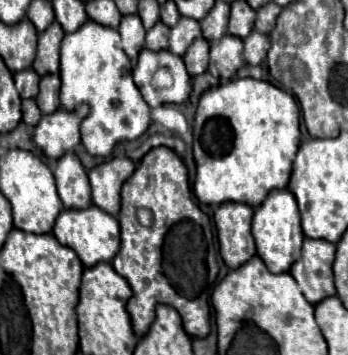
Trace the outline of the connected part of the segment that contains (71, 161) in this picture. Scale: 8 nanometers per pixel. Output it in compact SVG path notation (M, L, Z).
M67 152L57 160L53 170L59 198L67 210L83 210L91 206L91 186L87 172L73 152Z

